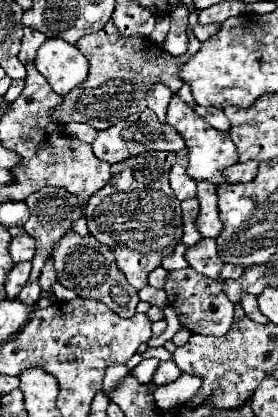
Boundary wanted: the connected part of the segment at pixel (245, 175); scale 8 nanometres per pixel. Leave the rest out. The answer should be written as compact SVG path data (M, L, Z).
M242 162L242 164L234 164L230 168L224 170L224 176L228 182L250 182L258 172L258 164L256 162Z

